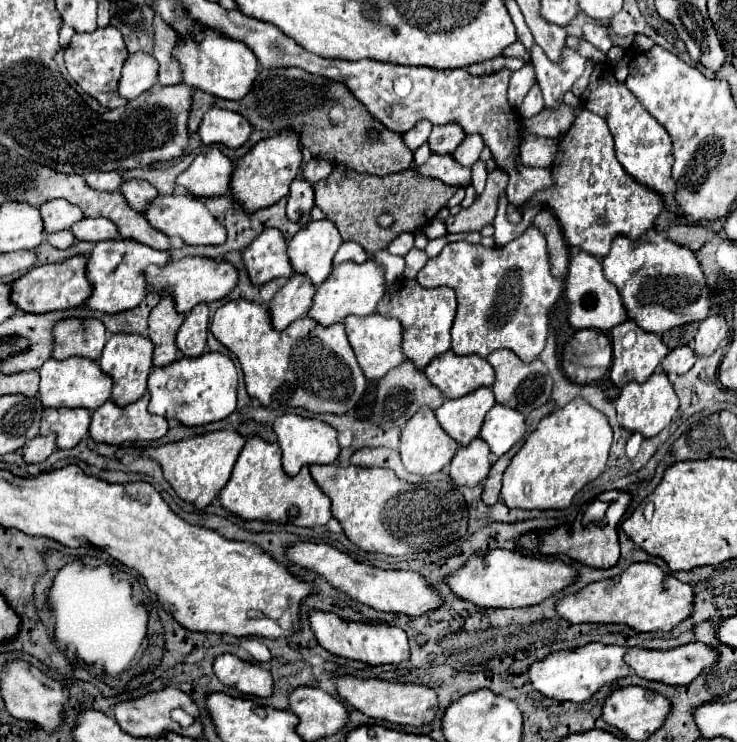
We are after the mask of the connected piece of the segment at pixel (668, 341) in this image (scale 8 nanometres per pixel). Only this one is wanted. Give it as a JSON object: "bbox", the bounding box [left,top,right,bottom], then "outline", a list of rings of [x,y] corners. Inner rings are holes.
{"bbox":[662,322,698,350],"outline":[[[696,322],[684,324],[684,326],[680,326],[680,328],[674,328],[674,330],[668,330],[666,334],[662,334],[662,340],[664,340],[664,344],[666,344],[670,350],[676,348],[676,346],[686,346],[686,344],[690,344],[690,342],[694,340],[696,330],[698,330],[698,324],[696,324]]]}

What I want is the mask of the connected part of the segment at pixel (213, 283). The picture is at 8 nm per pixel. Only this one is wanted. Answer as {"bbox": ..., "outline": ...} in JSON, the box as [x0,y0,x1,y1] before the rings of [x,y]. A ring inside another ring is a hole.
{"bbox":[144,258,236,314],"outline":[[[182,258],[182,260],[176,260],[176,262],[168,262],[164,264],[162,268],[160,266],[148,266],[146,272],[144,272],[146,280],[148,280],[148,288],[150,292],[164,292],[164,294],[170,294],[174,304],[176,304],[176,310],[180,314],[184,312],[190,312],[196,304],[200,302],[216,302],[216,300],[222,300],[230,294],[230,290],[236,286],[236,268],[228,262],[222,262],[222,260],[210,260],[210,258]]]}

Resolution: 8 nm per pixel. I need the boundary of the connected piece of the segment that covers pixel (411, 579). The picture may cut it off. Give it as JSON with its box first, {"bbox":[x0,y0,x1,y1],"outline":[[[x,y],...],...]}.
{"bbox":[288,542,442,616],"outline":[[[298,542],[288,548],[288,558],[320,576],[324,576],[332,586],[346,592],[350,598],[382,612],[400,612],[406,616],[422,616],[430,610],[442,606],[440,590],[428,584],[424,574],[414,570],[380,570],[368,564],[360,564],[352,560],[348,554],[340,552],[330,544],[312,544],[312,542]]]}

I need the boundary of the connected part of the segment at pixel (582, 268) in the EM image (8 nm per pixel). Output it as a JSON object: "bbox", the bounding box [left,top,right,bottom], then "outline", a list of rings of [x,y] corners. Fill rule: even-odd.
{"bbox":[564,252,628,332],"outline":[[[578,252],[570,260],[570,268],[564,284],[564,296],[568,300],[568,322],[576,330],[596,328],[596,330],[608,332],[616,324],[622,324],[624,320],[628,320],[626,310],[622,306],[622,298],[616,292],[616,286],[612,286],[602,272],[602,262],[586,252]]]}

